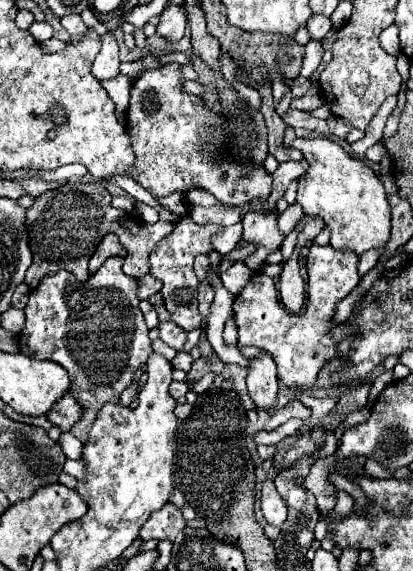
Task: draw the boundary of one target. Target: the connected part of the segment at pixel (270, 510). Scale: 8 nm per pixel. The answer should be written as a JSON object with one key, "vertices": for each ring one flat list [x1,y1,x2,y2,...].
{"vertices":[[265,460,265,470,267,470,267,480,263,484,263,496,261,496,261,510,263,516,267,520,267,524,277,526,279,530,283,528,285,520,287,520,287,506,283,502,283,498,279,496,279,492,273,486,271,474,273,474,273,460]]}

